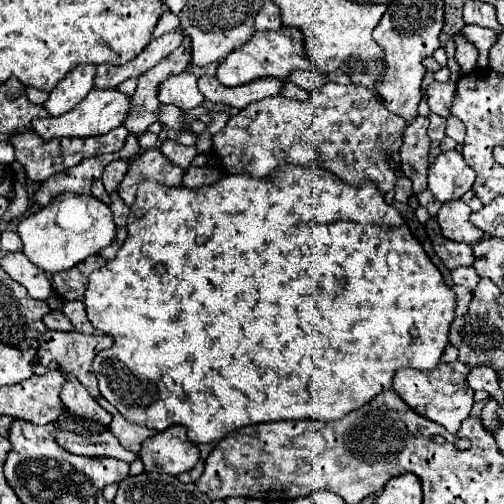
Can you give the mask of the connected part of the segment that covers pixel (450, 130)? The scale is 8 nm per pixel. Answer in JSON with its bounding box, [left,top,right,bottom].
[446,116,466,144]

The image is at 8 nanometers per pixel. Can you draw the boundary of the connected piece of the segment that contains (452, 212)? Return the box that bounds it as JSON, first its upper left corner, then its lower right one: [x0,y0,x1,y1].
[436,200,484,246]

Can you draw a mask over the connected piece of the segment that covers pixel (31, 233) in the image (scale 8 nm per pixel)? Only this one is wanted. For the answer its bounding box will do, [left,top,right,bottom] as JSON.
[18,192,116,274]

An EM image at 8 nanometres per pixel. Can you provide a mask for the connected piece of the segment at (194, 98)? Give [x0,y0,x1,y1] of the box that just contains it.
[158,72,204,110]

